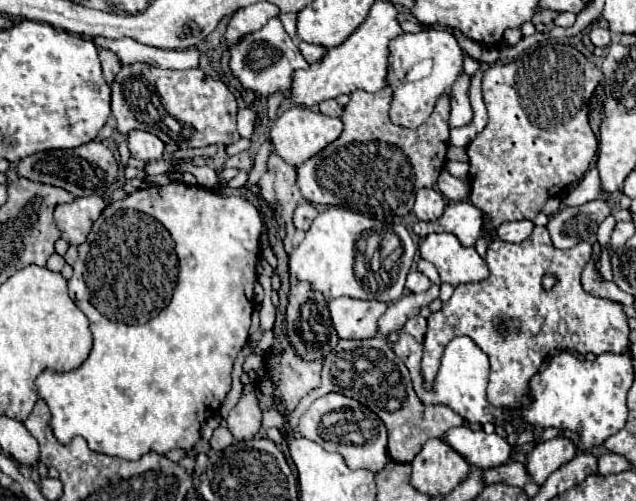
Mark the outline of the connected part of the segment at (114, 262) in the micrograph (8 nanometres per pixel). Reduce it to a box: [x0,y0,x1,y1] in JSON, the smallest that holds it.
[37,182,263,460]

